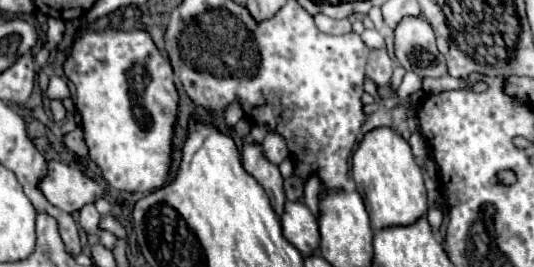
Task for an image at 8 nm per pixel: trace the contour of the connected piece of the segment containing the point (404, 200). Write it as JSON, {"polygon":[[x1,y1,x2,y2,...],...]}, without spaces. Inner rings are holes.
{"polygon":[[375,128,365,134,363,142,353,154,351,176,357,184,357,192,363,196,373,230,415,224,429,210,423,172,415,164,407,140,403,140,391,128]]}

